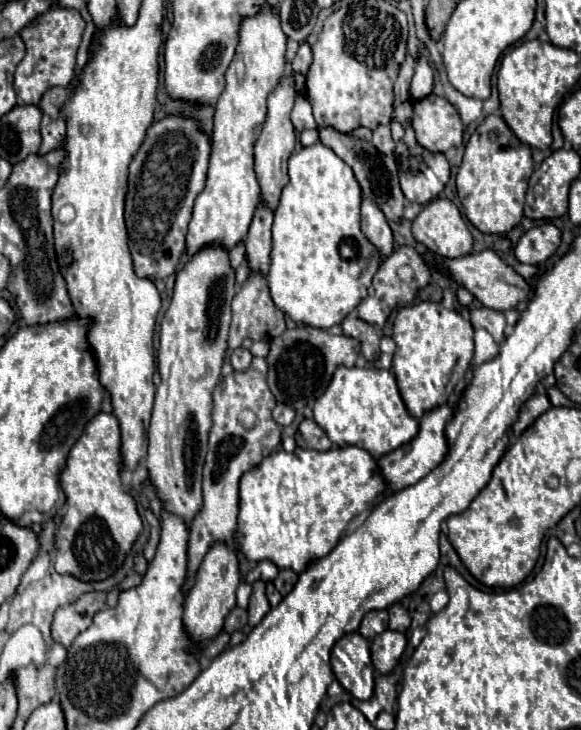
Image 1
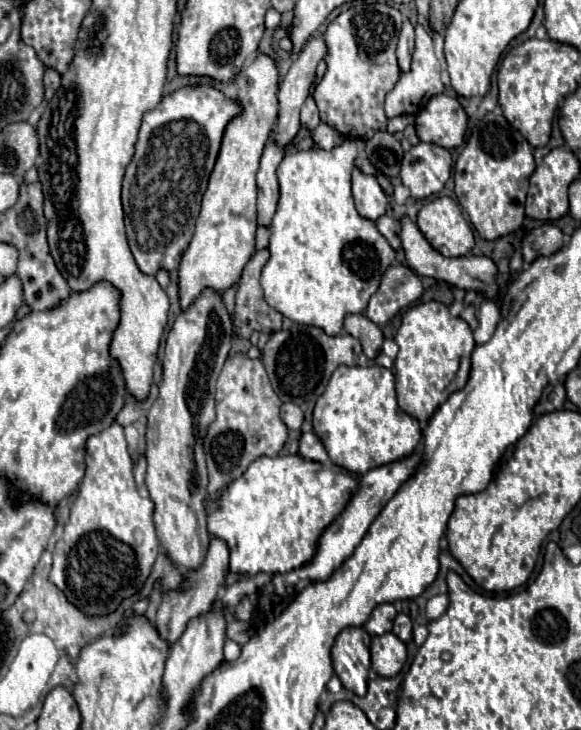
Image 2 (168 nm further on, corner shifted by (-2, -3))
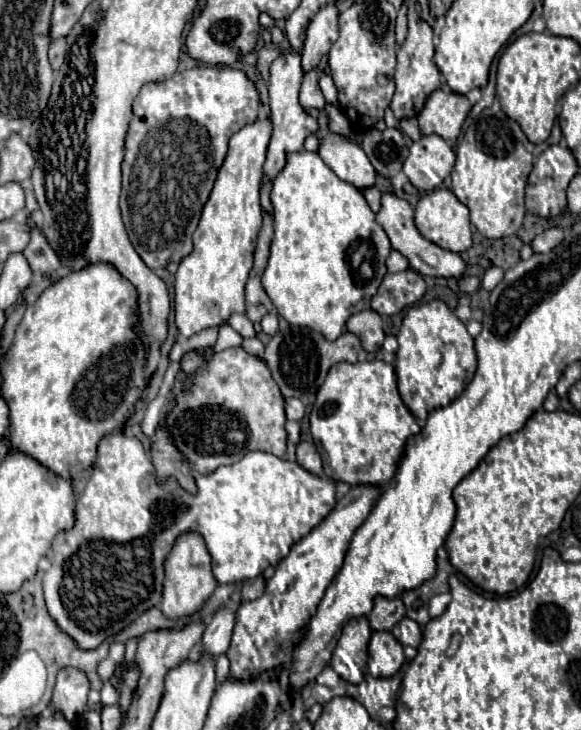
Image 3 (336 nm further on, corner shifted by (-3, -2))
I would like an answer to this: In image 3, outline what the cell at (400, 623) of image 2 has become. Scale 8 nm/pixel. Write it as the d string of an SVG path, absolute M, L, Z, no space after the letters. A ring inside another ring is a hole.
M403 618L395 630L393 630L395 638L403 644L403 646L413 646L417 648L421 644L421 628L417 622L413 622L411 618Z

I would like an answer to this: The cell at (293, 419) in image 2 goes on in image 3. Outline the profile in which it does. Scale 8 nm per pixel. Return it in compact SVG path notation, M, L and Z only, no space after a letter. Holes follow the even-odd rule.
M287 398L287 400L285 400L285 412L287 412L287 420L299 422L299 420L303 418L303 414L305 414L305 408L303 408L301 400L297 400L297 398Z

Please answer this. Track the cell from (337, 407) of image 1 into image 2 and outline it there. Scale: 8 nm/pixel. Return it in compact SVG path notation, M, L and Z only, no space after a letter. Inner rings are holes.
M340 365L334 371L326 391L316 401L312 425L314 433L322 439L330 461L358 475L410 457L422 441L418 421L398 407L392 371L378 365Z

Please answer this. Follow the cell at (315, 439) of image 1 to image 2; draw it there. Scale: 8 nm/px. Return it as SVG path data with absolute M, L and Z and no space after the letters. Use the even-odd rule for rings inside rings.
M304 433L300 437L300 455L304 459L310 459L310 461L316 461L316 463L328 463L330 461L322 441L314 433Z

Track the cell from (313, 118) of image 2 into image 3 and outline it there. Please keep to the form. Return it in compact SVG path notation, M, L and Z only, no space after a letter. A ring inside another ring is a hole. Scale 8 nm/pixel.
M315 68L303 76L303 84L301 84L301 92L299 92L299 104L303 106L305 112L309 112L311 108L321 110L325 106L325 98L319 90L319 84L317 84L319 76L321 76L319 68Z

